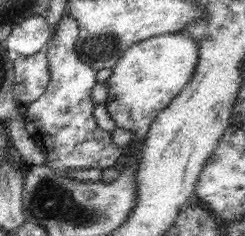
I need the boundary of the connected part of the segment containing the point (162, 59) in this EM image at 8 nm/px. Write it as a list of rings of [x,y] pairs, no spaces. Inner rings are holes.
[[[186,31],[163,33],[136,42],[114,64],[106,81],[109,97],[104,103],[116,129],[132,131],[136,145],[147,137],[152,123],[188,85],[198,63],[198,44]]]

